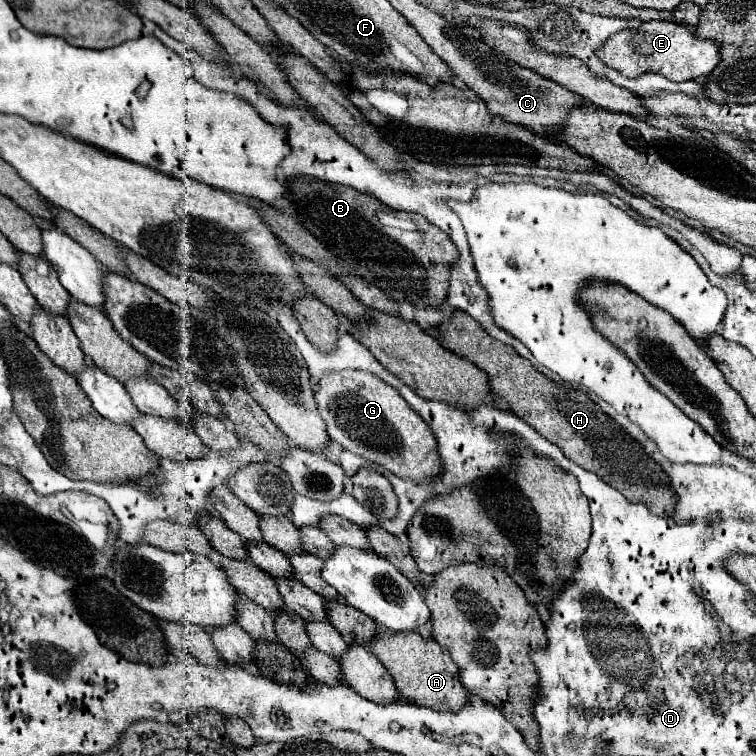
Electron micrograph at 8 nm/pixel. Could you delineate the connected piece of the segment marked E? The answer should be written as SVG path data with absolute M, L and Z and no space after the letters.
M651 20L639 26L639 30L623 30L609 36L599 48L599 60L609 68L615 68L623 76L641 76L643 72L655 72L673 82L695 80L707 76L719 64L719 46L713 40L695 38L687 26L663 20Z

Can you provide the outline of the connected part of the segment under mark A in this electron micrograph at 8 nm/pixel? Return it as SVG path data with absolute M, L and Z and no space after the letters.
M387 630L381 632L375 640L371 640L369 648L383 662L387 672L393 676L395 686L405 700L411 700L413 704L427 708L437 708L439 712L445 710L457 712L459 708L463 708L463 704L467 704L469 692L459 682L459 672L457 672L459 668L451 660L449 652L443 646L439 646L435 640L423 642L423 638L417 632L391 634Z

